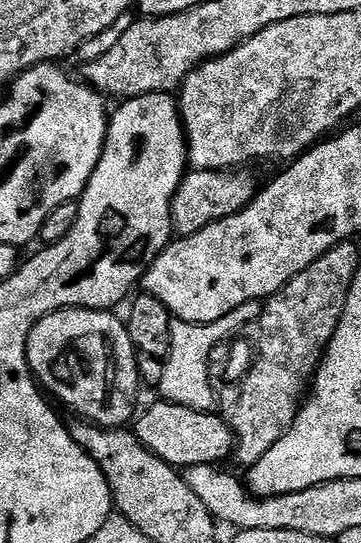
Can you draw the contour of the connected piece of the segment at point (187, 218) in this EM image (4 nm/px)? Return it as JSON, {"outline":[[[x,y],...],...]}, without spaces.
{"outline":[[[232,169],[230,171],[188,170],[173,197],[171,206],[171,226],[176,236],[182,237],[201,233],[205,225],[213,225],[225,217],[233,217],[254,201],[261,183],[255,180],[251,169]]]}

